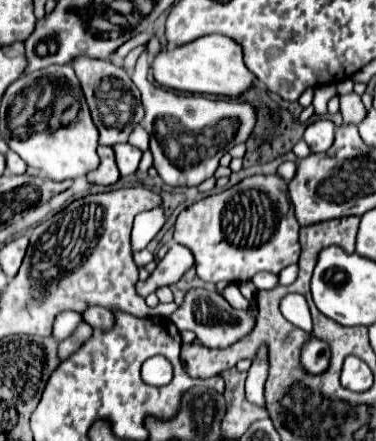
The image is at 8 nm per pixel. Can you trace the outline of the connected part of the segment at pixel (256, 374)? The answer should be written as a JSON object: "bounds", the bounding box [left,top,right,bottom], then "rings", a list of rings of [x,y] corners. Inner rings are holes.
{"bounds":[246,348,268,408],"rings":[[[266,348],[258,350],[258,358],[252,362],[252,368],[248,370],[248,378],[246,378],[246,398],[256,404],[266,408],[266,400],[264,400],[264,382],[266,382],[266,374],[268,374],[268,364],[266,364]]]}

